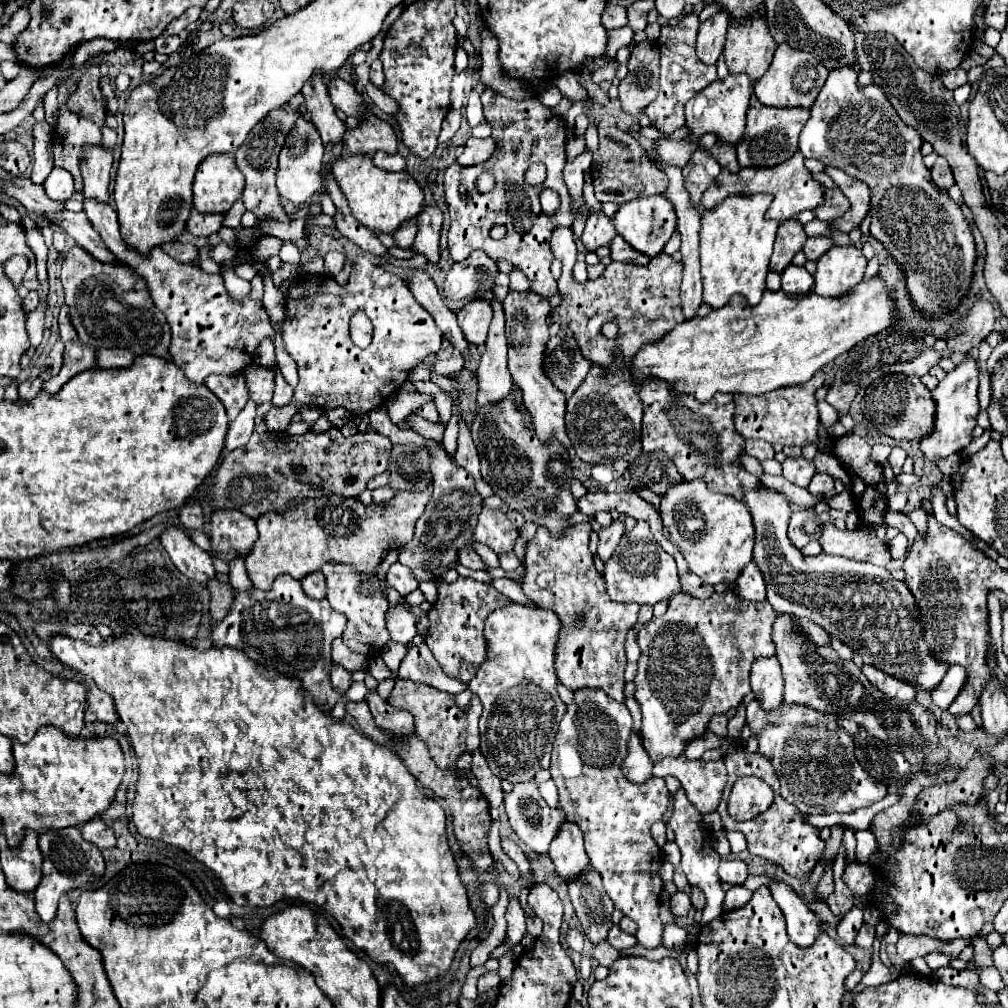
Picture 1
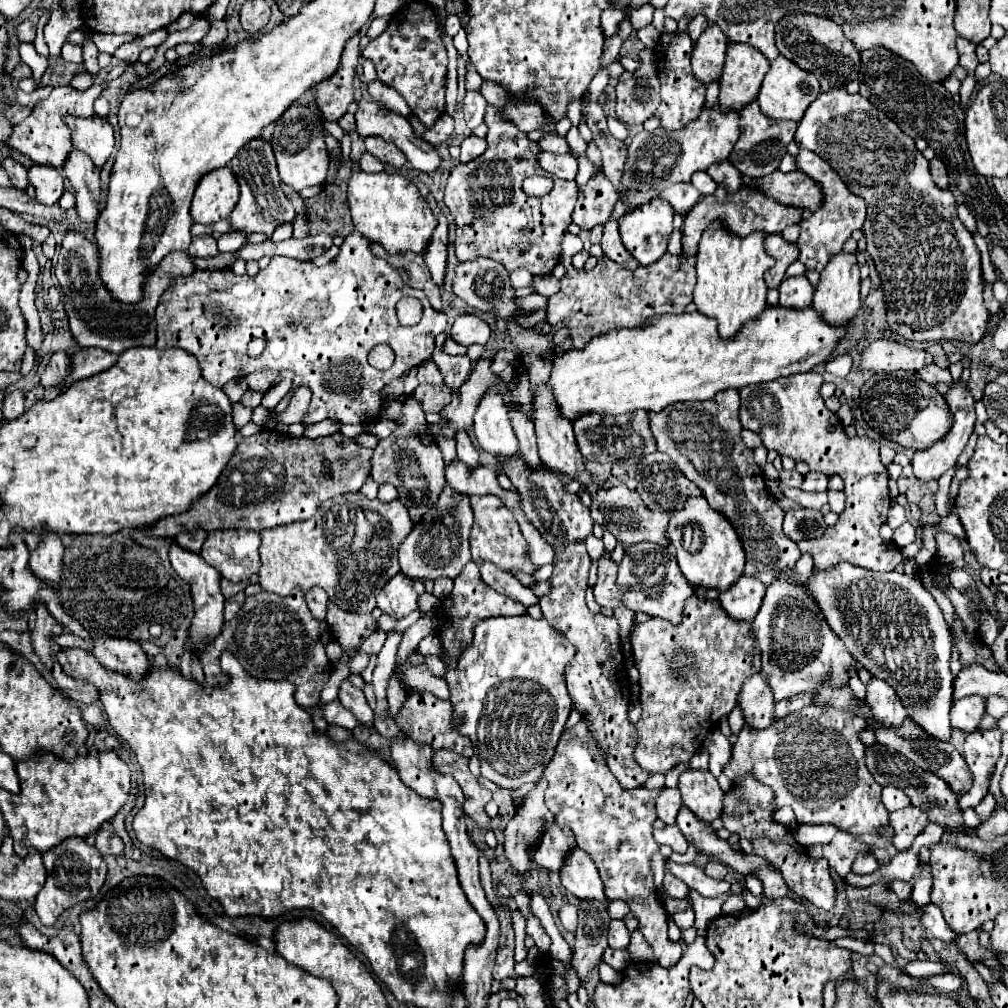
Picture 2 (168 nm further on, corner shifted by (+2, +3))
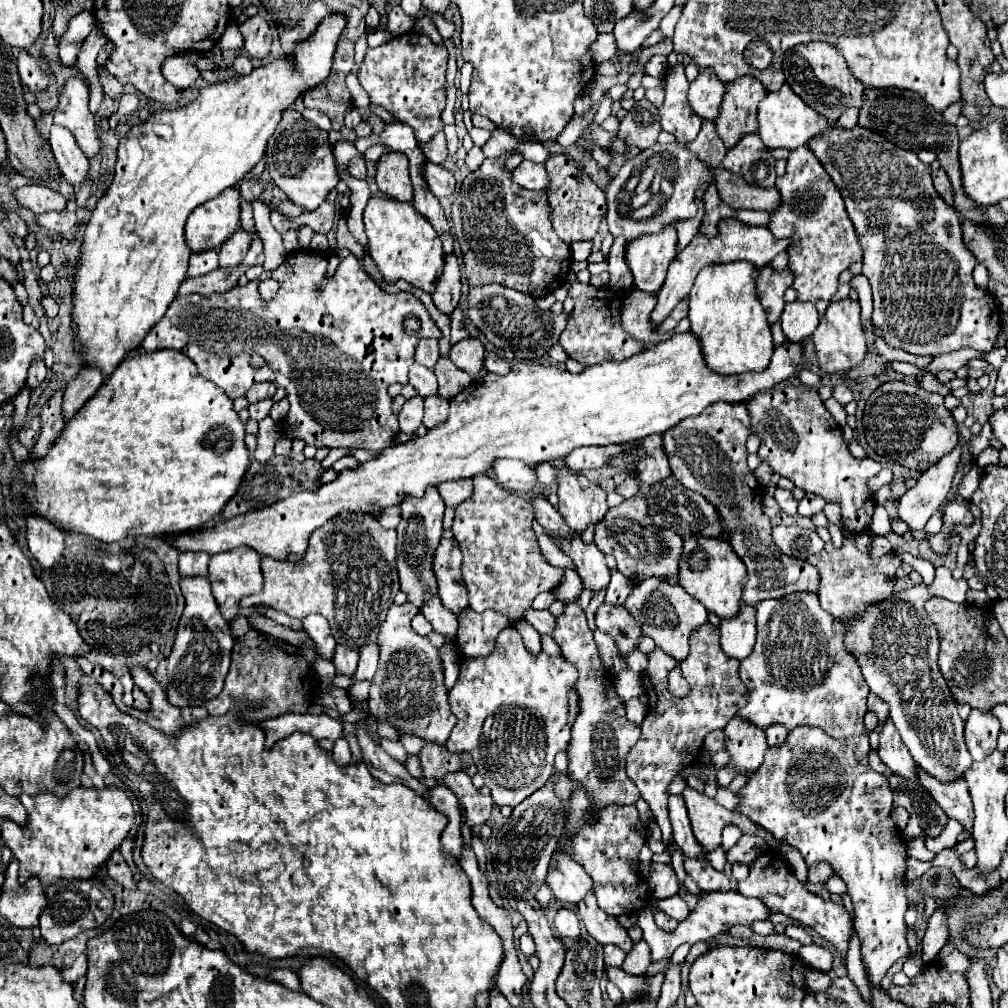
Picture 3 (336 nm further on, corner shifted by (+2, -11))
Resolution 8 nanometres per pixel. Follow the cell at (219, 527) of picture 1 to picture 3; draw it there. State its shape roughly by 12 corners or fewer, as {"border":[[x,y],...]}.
{"border":[[234,548],[210,558],[208,580],[222,616],[262,590],[258,552]]}

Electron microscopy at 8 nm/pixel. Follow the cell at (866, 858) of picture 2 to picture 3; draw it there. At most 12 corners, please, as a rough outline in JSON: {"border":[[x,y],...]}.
{"border":[[794,728],[734,812],[832,864],[878,986],[908,852],[868,736]]}

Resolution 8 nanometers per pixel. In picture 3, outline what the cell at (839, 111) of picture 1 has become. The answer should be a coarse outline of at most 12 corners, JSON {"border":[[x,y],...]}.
{"border":[[858,124],[808,146],[864,250],[872,322],[992,350],[996,298],[930,166]]}

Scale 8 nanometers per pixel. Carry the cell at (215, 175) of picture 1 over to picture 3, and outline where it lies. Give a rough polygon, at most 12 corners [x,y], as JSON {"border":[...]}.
{"border":[[228,188],[188,216],[192,252],[218,248],[240,226],[240,192]]}

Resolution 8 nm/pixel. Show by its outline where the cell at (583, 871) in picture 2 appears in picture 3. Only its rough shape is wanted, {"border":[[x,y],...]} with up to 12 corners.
{"border":[[596,896],[582,898],[578,912],[588,934],[624,952],[632,940],[616,916],[598,908]]}

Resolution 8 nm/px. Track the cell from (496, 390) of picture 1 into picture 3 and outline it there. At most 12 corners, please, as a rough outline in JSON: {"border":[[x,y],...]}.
{"border":[[494,460],[498,484],[516,492],[530,492],[536,472],[522,460]]}

